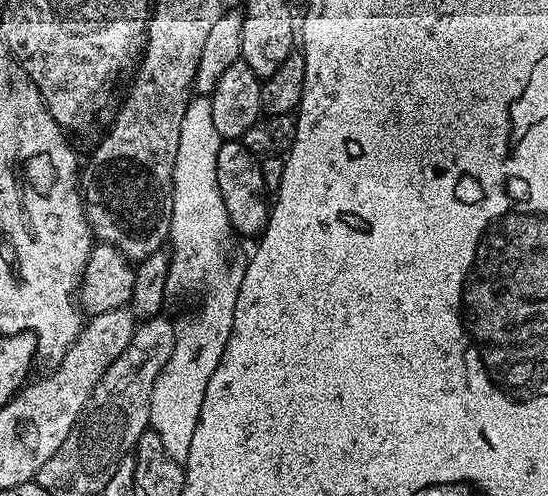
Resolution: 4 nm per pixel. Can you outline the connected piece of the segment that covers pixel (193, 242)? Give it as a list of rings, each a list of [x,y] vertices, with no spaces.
[[[195,96],[187,104],[185,120],[181,120],[181,144],[177,148],[175,177],[171,188],[171,232],[169,235],[169,276],[167,289],[172,295],[196,294],[199,307],[182,323],[175,327],[175,347],[173,356],[165,364],[161,376],[153,384],[151,397],[150,429],[161,436],[165,452],[180,464],[186,463],[189,444],[193,444],[193,432],[197,432],[197,420],[201,416],[201,404],[205,400],[205,388],[209,388],[209,376],[217,369],[221,352],[233,332],[233,308],[237,308],[237,292],[241,292],[244,263],[230,262],[227,259],[227,234],[232,233],[231,221],[225,208],[225,200],[217,188],[217,152],[220,136],[213,128],[213,108],[210,97]]]

